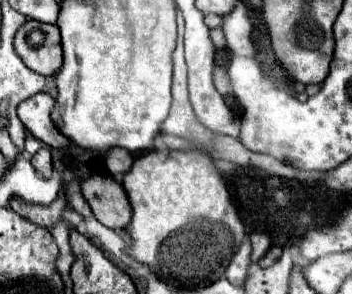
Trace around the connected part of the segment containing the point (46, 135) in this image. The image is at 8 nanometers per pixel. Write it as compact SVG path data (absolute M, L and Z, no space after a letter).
M36 93L30 99L22 101L22 105L18 105L18 117L36 139L44 141L50 147L62 149L70 145L70 139L62 135L50 119L54 105L56 105L54 97L50 97L48 93Z

